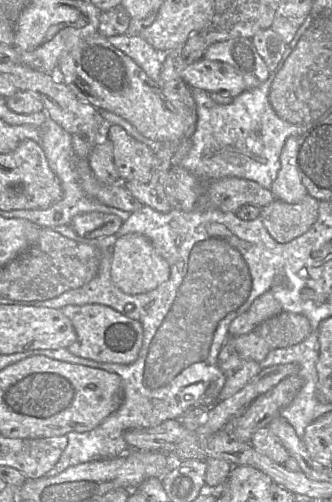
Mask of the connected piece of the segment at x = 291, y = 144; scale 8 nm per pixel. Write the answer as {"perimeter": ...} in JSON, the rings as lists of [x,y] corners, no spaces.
{"perimeter":[[[300,136],[286,139],[280,154],[280,169],[270,187],[274,199],[289,204],[300,202],[308,194],[297,168],[299,139]]]}

